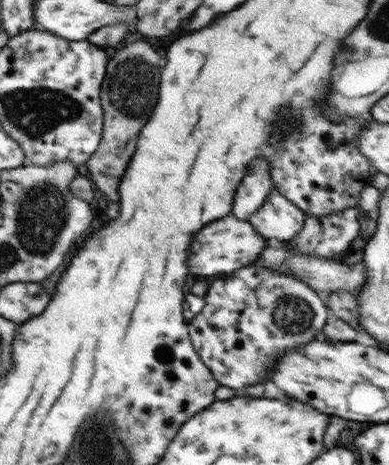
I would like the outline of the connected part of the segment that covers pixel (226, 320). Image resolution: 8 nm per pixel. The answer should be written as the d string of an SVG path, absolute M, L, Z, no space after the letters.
M255 265L229 274L229 280L215 280L206 298L203 312L190 322L191 336L202 359L214 371L215 378L223 386L234 388L238 393L247 386L263 383L265 364L267 368L274 368L286 350L293 350L319 338L319 332L327 322L325 302L307 283L291 278L291 275L257 268Z

